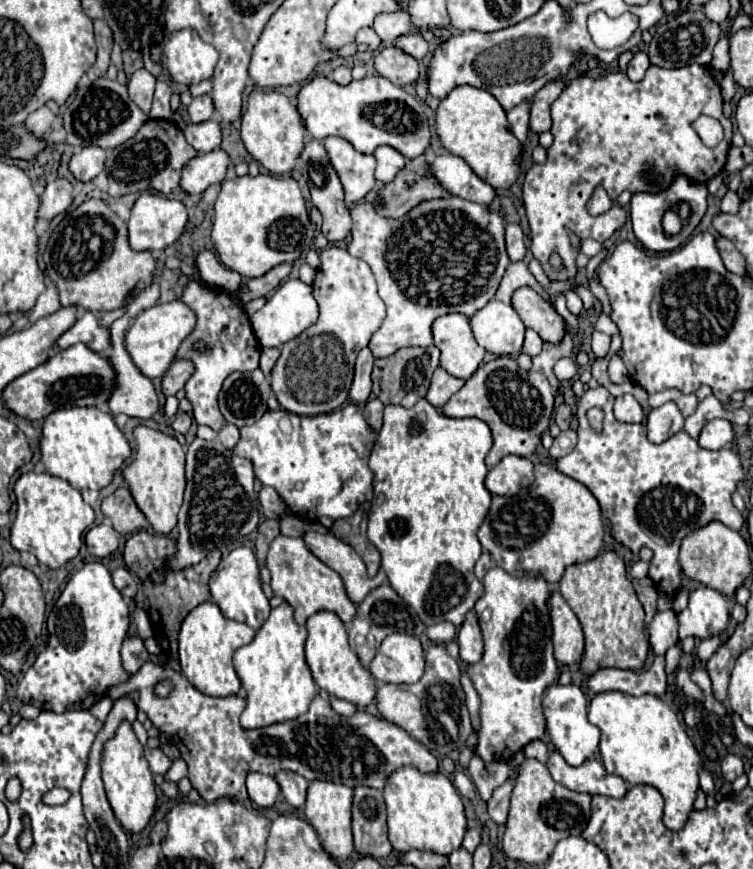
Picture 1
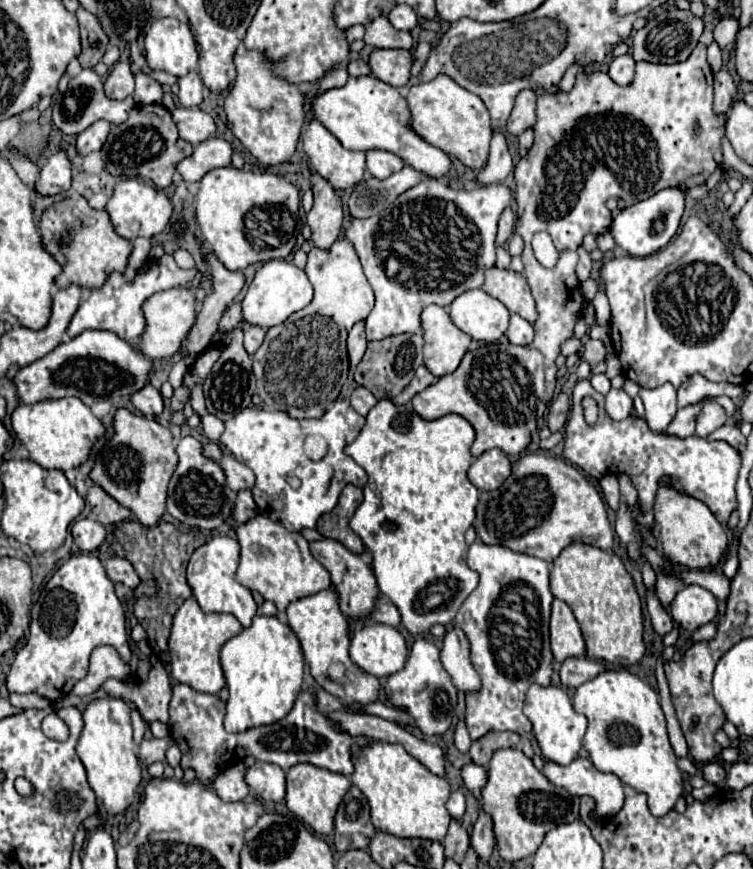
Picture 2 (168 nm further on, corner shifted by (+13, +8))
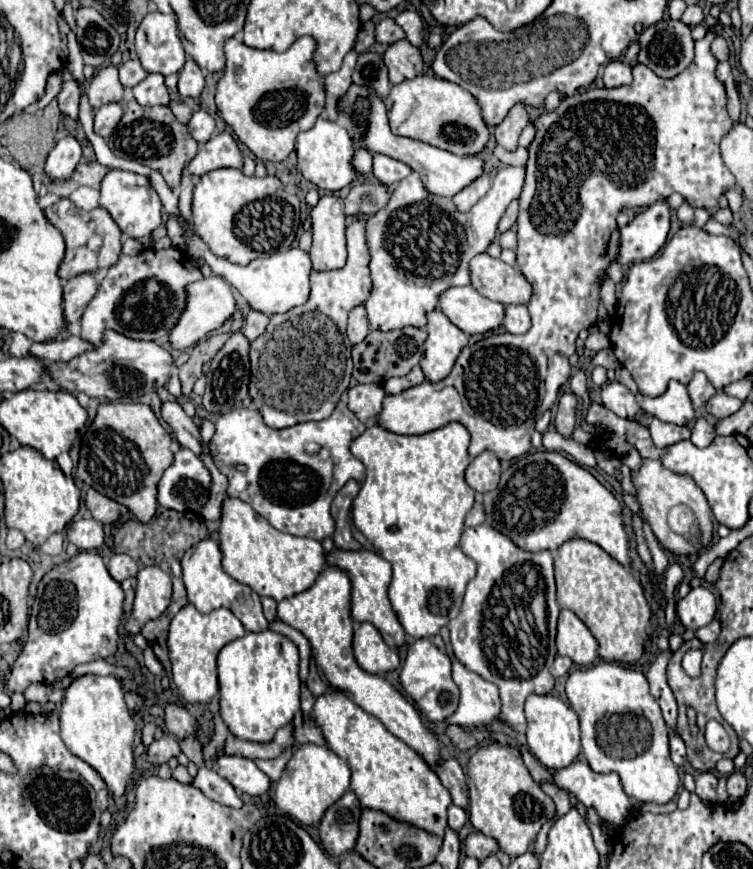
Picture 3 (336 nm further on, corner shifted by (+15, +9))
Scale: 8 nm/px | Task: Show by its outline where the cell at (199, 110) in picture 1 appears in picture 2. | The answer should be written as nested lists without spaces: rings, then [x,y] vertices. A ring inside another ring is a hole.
[[[190,71],[188,75],[184,75],[180,81],[180,93],[178,93],[178,99],[184,107],[196,107],[202,103],[202,97],[204,97],[204,83],[200,79],[200,75],[196,71]]]

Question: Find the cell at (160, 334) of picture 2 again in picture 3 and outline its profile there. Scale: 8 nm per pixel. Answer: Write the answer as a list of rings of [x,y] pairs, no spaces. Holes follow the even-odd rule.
[[[212,274],[212,276],[202,278],[198,282],[190,282],[188,288],[184,288],[184,290],[188,292],[184,312],[180,314],[180,320],[176,322],[176,328],[172,328],[172,332],[168,334],[168,340],[174,350],[186,350],[186,348],[194,346],[198,340],[206,338],[208,332],[220,328],[236,310],[234,292],[232,292],[230,284],[220,276]]]

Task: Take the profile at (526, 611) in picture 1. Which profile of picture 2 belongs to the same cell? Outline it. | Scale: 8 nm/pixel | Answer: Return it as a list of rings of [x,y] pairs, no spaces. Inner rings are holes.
[[[480,539],[468,547],[466,563],[480,573],[480,581],[458,609],[454,625],[468,637],[470,659],[482,679],[482,689],[466,695],[466,727],[472,741],[488,731],[514,731],[524,737],[532,731],[522,713],[524,695],[532,683],[546,687],[552,681],[554,657],[548,623],[554,597],[548,583],[548,563],[504,545],[486,545]],[[522,587],[528,587],[534,599],[526,599],[520,593]]]

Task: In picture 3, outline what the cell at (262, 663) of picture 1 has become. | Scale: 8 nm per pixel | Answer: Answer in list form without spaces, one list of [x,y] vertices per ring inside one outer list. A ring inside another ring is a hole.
[[[272,630],[246,632],[220,650],[220,714],[234,736],[250,742],[270,742],[276,730],[294,718],[300,710],[298,662],[296,644]]]

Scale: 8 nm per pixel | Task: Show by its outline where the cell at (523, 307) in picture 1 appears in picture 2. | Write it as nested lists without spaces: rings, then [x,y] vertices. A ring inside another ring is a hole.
[[[488,267],[484,271],[484,285],[482,289],[492,295],[494,299],[502,301],[510,313],[518,313],[526,321],[534,323],[538,313],[536,313],[536,303],[530,293],[530,287],[526,283],[526,277],[522,273],[510,271],[510,269],[498,269],[498,267]]]

